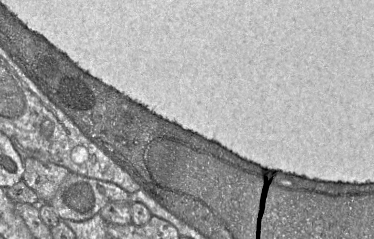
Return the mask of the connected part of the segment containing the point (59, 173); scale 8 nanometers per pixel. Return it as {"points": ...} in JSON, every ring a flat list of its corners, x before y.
{"points":[[26,158,23,163,23,181,37,193,41,203,50,202,70,173,64,166,42,162,35,158]]}

